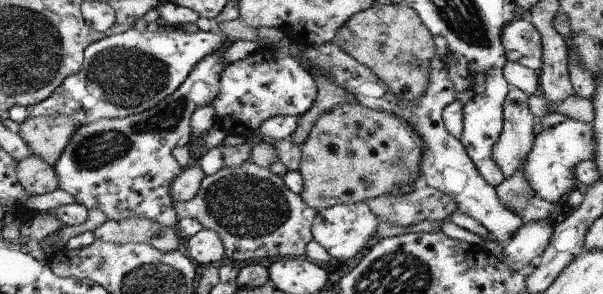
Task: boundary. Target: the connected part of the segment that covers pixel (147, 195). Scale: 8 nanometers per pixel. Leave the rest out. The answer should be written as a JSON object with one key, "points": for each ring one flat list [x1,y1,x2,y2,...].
{"points":[[226,37,218,52,204,56,195,66,192,66,192,70,180,87,166,96,163,101,158,102,156,106,122,119,100,119,75,128,68,144,54,165,56,178,58,178,58,189,70,194,87,210,98,208,104,214,106,221,142,216,150,218,152,222,158,222,160,226,175,228,178,219,173,210,173,202,170,200,169,187,182,168,171,156,172,148,189,143,191,114,196,108,211,105,214,98,218,96,220,72,226,68,226,64,222,62,222,54,226,52,231,42]]}

